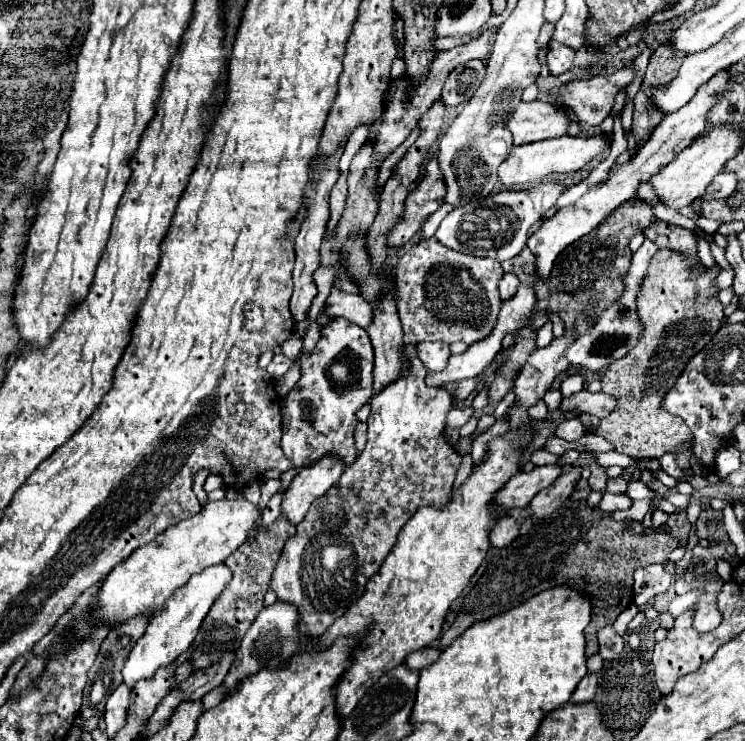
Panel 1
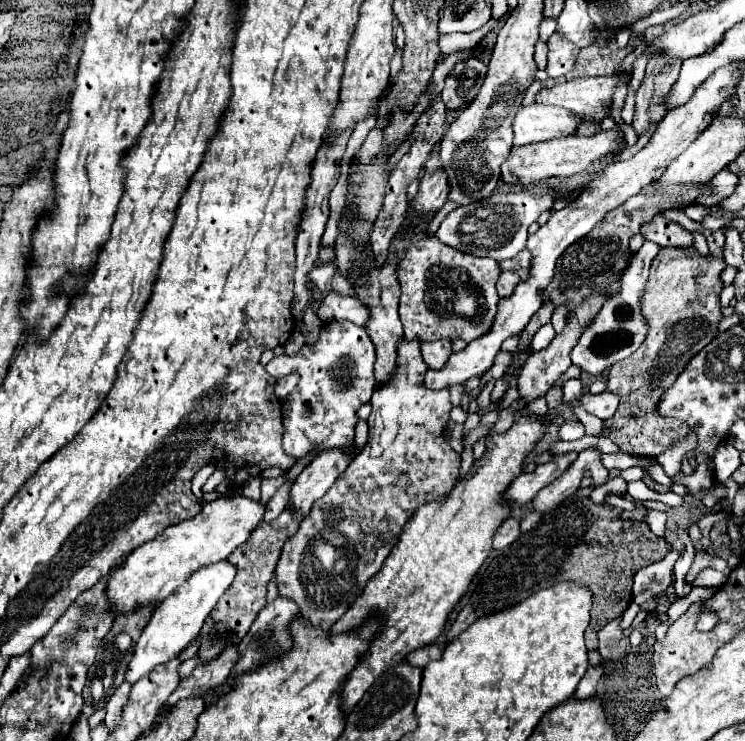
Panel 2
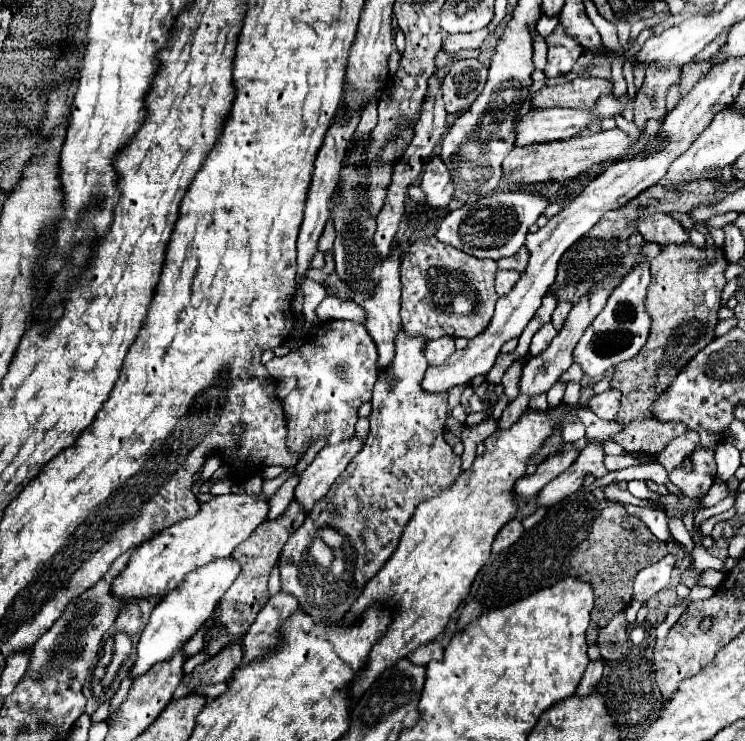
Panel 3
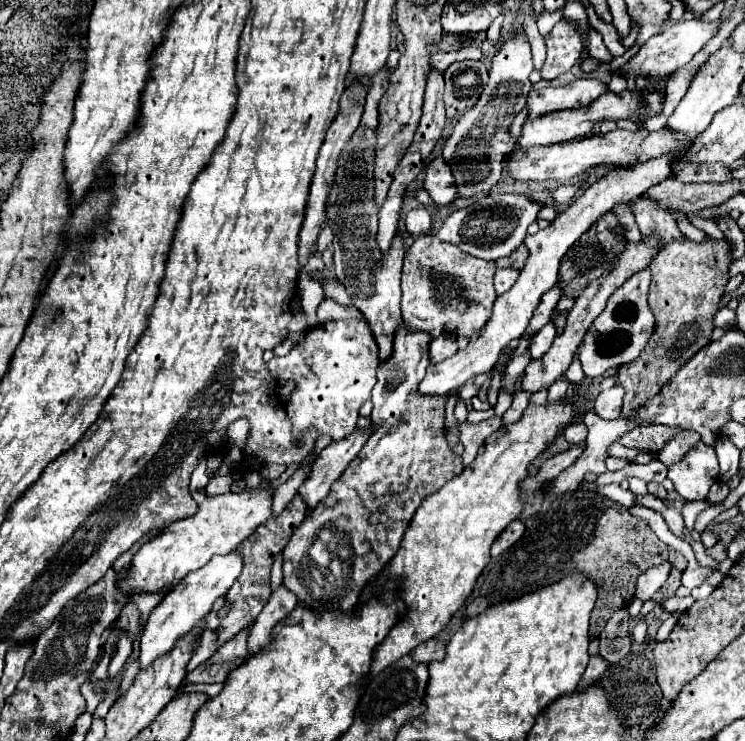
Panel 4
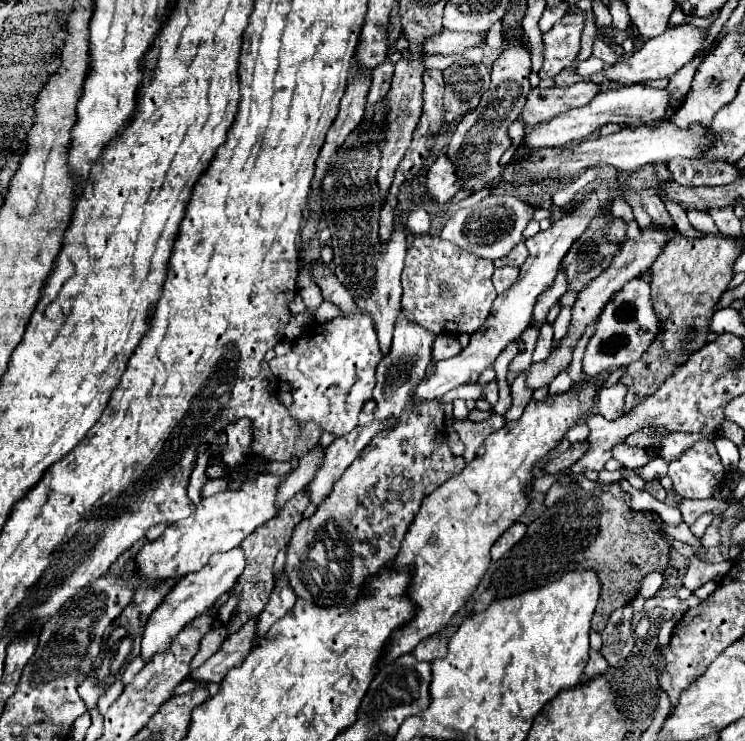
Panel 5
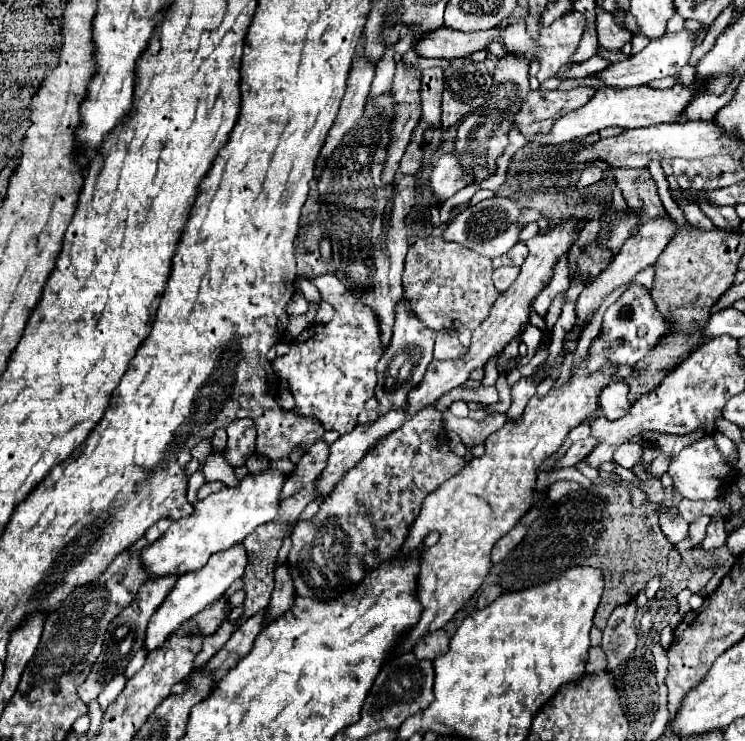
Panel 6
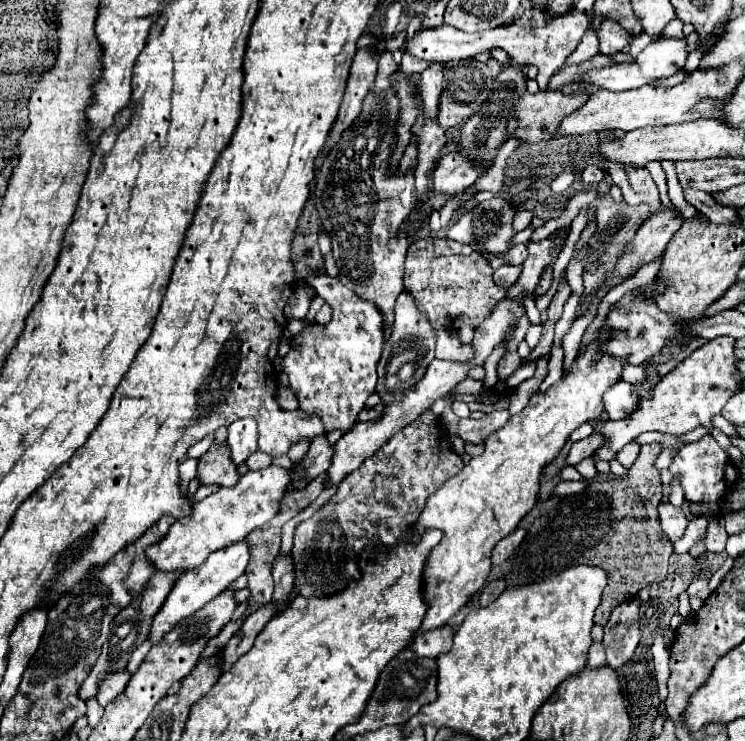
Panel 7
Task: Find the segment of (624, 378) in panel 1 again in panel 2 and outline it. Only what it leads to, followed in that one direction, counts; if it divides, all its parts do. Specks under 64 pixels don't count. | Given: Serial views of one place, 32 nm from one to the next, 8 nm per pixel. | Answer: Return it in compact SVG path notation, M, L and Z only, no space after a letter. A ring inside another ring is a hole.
M668 246L668 248L662 248L658 252L658 256L652 260L650 280L648 280L648 286L644 292L644 302L642 302L644 316L648 318L648 338L644 340L644 346L640 346L640 350L636 350L636 354L632 354L632 358L626 358L624 362L616 362L616 366L612 366L610 376L608 376L608 390L620 394L620 408L616 412L616 418L606 420L608 426L616 426L616 430L612 430L612 434L608 434L608 438L614 444L618 444L622 452L632 454L632 456L656 458L670 444L674 444L676 440L684 438L690 432L688 426L684 426L684 422L680 422L676 418L660 418L656 414L656 402L660 400L660 394L664 394L664 390L668 390L668 386L672 386L672 382L676 380L676 374L680 374L680 370L684 370L684 366L692 360L692 356L698 354L706 344L710 344L714 340L718 322L722 320L720 275L725 268L726 263L720 262L714 257L711 257L709 261L704 260L696 248Z

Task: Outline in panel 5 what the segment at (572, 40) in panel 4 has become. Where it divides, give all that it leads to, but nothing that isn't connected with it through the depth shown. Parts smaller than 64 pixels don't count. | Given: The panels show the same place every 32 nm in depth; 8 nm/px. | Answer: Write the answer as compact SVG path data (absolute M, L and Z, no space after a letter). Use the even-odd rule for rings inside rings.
M566 14L548 32L542 34L544 64L542 70L538 72L540 80L556 78L562 70L572 68L576 64L582 28L584 28L582 16Z

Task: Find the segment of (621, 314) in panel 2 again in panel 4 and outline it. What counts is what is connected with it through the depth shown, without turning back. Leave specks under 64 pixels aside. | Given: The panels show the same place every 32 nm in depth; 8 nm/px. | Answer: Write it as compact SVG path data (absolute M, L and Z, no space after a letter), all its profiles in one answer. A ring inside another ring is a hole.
M640 270L630 280L626 280L624 286L616 290L616 294L612 294L612 298L608 300L608 306L590 326L578 350L582 370L586 376L600 378L606 372L618 368L620 364L628 364L636 360L640 352L646 348L656 326L654 314L648 306L648 286L650 286L650 270Z

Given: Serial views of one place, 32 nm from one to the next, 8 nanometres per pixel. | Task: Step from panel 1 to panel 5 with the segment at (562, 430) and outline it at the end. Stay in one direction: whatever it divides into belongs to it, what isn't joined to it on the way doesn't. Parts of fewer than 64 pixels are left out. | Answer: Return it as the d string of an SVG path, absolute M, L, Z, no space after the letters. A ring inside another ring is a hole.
M580 422L580 424L576 424L572 430L568 430L566 438L574 444L574 442L582 442L582 440L586 440L586 438L588 438L588 434L590 434L588 426L586 426L584 422Z

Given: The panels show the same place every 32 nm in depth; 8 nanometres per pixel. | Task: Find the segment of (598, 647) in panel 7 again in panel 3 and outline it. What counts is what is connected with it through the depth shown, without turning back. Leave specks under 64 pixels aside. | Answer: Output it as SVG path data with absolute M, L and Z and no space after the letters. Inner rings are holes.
M592 660L592 662L588 664L588 668L586 668L586 672L584 672L582 680L580 680L580 684L578 684L576 694L578 694L578 696L590 694L590 692L596 688L598 680L602 678L602 670L604 670L604 660Z

